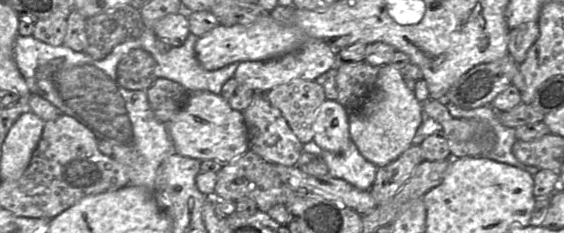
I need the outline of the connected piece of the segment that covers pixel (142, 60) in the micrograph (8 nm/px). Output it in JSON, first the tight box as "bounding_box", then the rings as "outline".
{"bounding_box":[116,49,158,90],"outline":[[[133,49],[118,63],[116,76],[119,84],[128,90],[146,90],[158,78],[155,74],[156,62],[143,49]]]}

